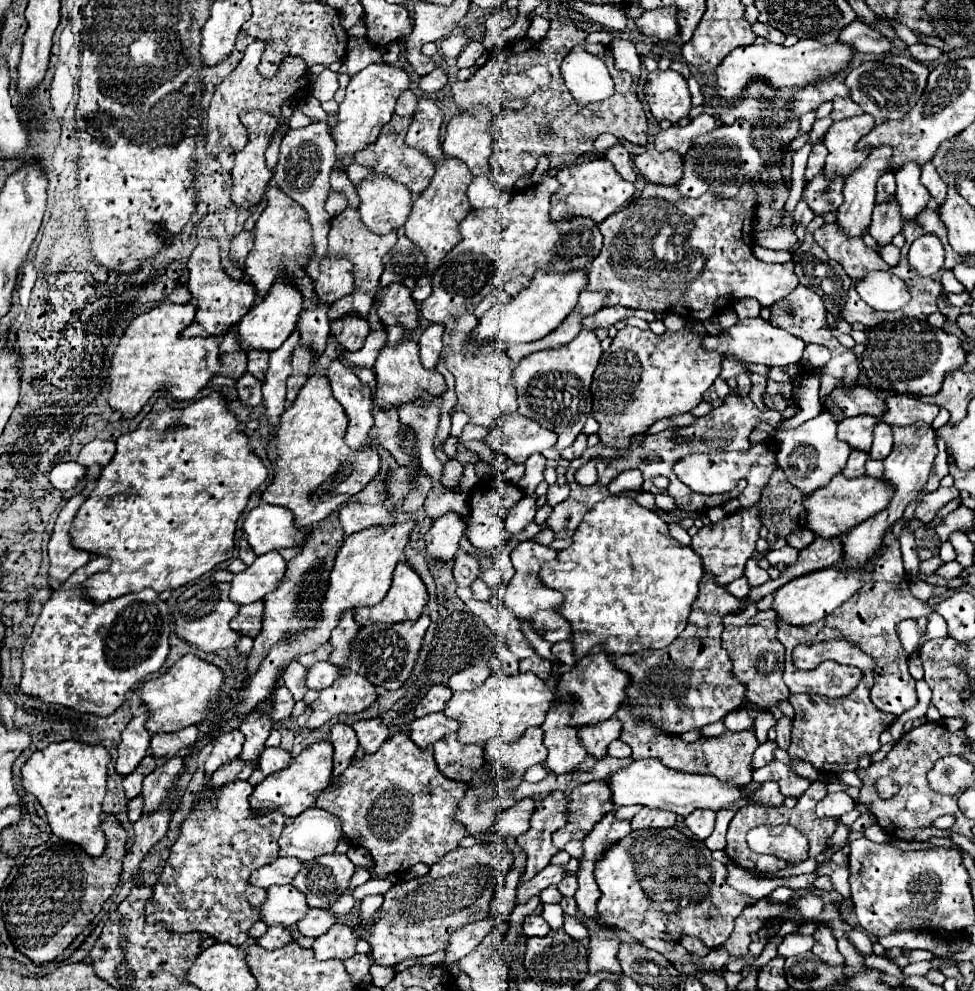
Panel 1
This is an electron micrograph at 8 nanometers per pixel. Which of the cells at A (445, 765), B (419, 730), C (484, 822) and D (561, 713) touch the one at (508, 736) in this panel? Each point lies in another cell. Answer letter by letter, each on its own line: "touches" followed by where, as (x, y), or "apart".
A: touches (465, 743)
B: touches (452, 719)
C: touches (511, 742)
D: touches (547, 712)

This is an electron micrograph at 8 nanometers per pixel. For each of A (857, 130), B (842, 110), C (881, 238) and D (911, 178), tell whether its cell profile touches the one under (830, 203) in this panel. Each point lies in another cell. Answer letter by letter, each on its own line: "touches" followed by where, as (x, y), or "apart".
A: touches (831, 177)
B: apart
C: apart
D: apart

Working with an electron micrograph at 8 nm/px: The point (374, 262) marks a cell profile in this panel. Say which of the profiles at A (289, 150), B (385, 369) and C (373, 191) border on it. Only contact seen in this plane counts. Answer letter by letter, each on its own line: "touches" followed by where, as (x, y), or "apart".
A: touches (327, 235)
B: apart
C: touches (371, 230)

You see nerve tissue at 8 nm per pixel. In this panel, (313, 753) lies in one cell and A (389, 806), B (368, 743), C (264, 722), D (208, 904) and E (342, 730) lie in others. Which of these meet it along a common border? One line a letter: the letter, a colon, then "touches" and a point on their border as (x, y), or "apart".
A: touches (320, 794)
B: apart
C: apart
D: touches (265, 809)
E: touches (332, 760)

